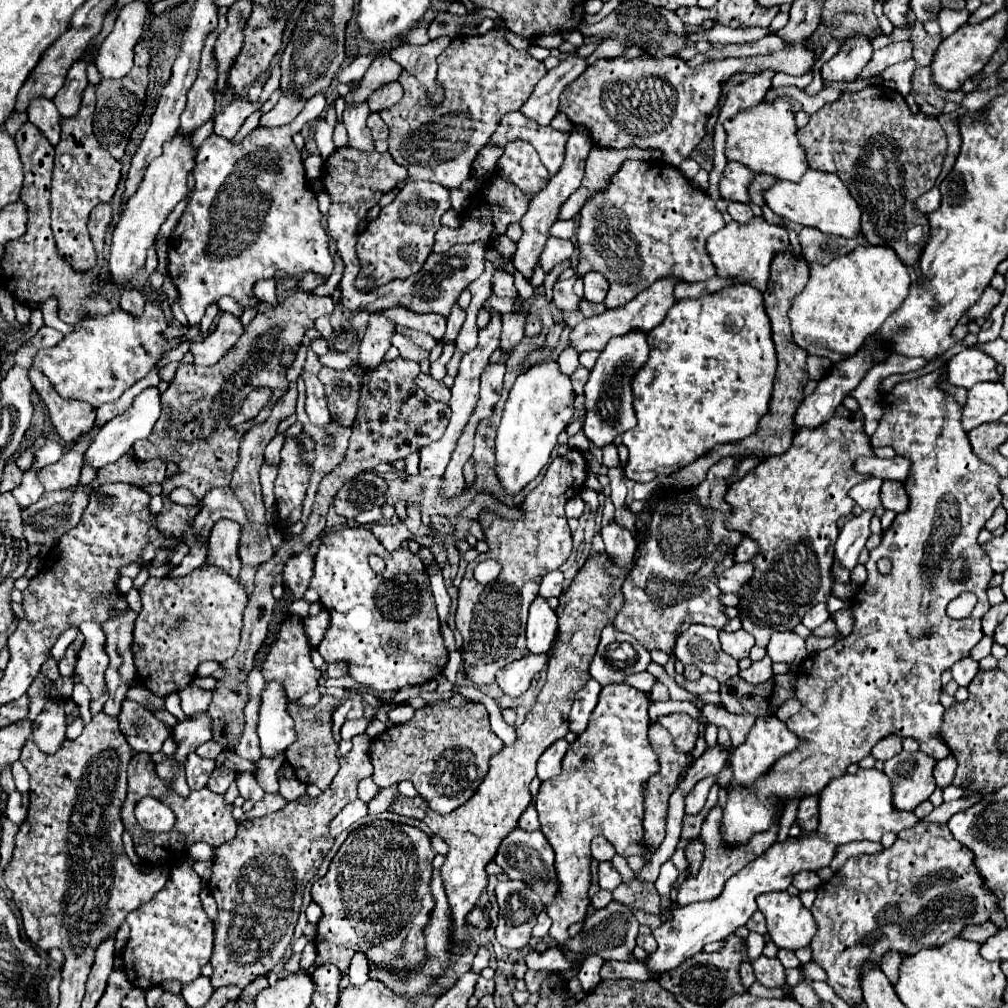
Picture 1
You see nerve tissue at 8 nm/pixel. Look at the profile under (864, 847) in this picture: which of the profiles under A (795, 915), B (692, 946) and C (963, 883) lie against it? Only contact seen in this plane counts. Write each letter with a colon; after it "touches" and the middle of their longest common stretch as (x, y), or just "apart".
A: apart
B: touches (834, 856)
C: touches (856, 856)

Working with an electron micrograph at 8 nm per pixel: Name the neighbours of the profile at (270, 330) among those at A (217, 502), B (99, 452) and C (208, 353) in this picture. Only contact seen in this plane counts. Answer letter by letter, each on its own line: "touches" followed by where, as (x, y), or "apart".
A: touches (212, 489)
B: touches (152, 427)
C: touches (224, 355)

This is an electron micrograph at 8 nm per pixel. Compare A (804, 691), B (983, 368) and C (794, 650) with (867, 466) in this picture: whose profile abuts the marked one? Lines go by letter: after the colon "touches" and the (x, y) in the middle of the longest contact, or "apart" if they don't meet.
A: touches (910, 465)
B: apart
C: apart

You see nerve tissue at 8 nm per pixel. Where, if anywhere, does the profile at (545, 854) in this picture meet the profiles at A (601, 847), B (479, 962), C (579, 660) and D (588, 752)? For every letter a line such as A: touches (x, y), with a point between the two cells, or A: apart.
A: apart
B: apart
C: touches (502, 841)
D: touches (554, 865)

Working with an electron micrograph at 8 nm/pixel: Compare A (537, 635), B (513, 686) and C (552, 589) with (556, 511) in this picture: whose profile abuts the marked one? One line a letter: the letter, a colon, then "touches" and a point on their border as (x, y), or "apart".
A: touches (526, 623)
B: touches (509, 663)
C: touches (543, 578)

